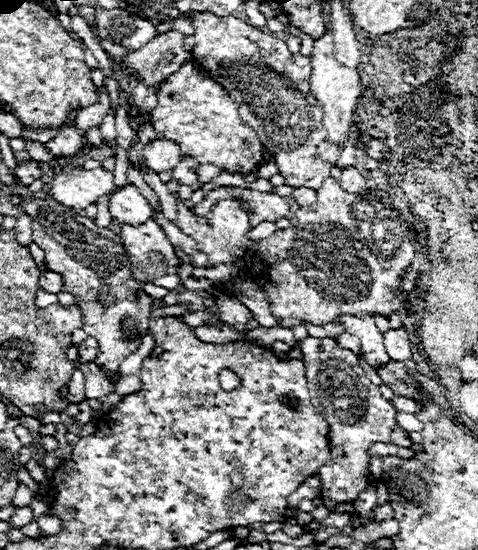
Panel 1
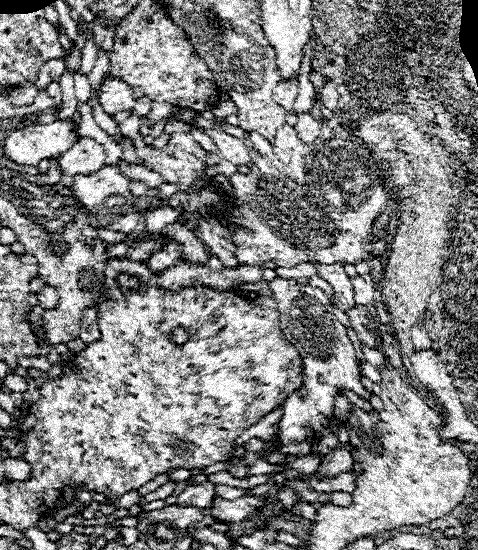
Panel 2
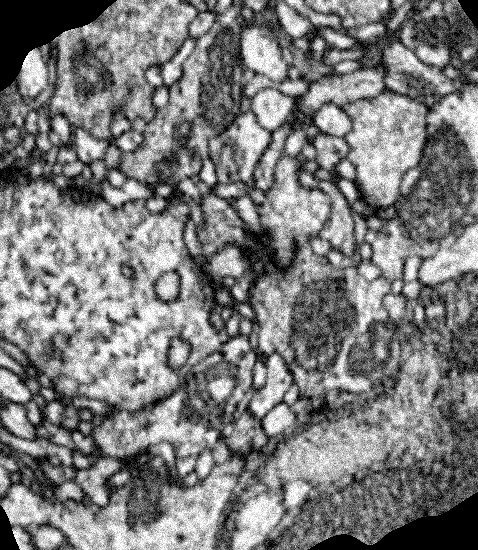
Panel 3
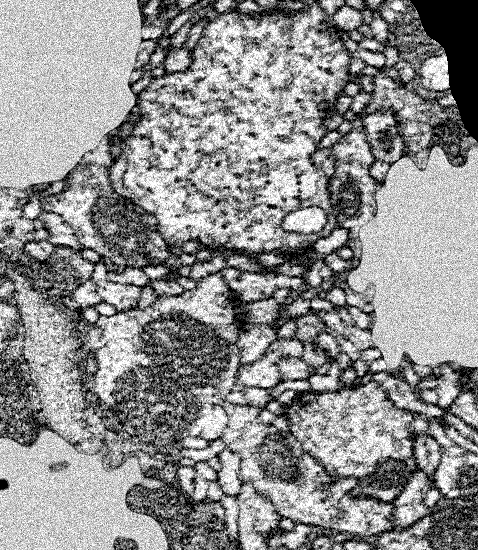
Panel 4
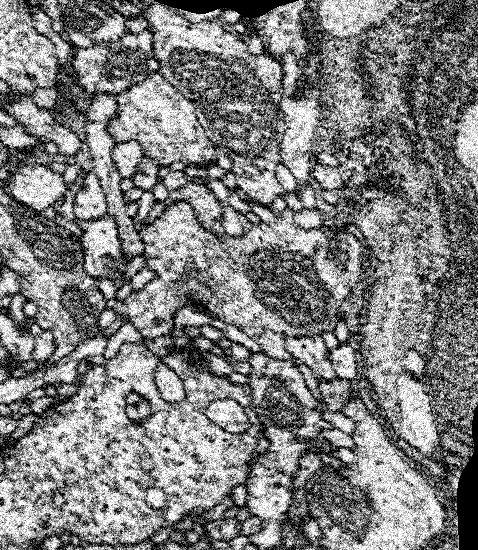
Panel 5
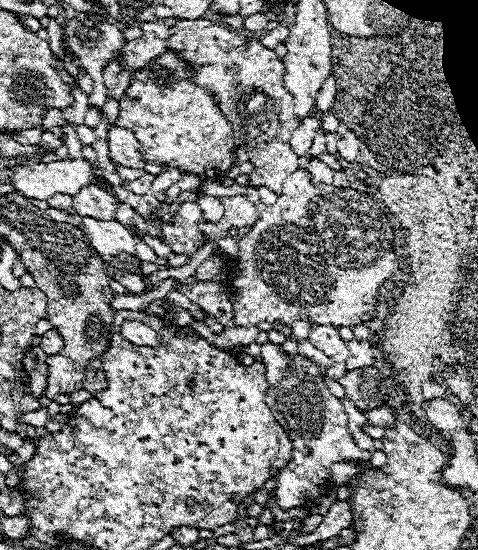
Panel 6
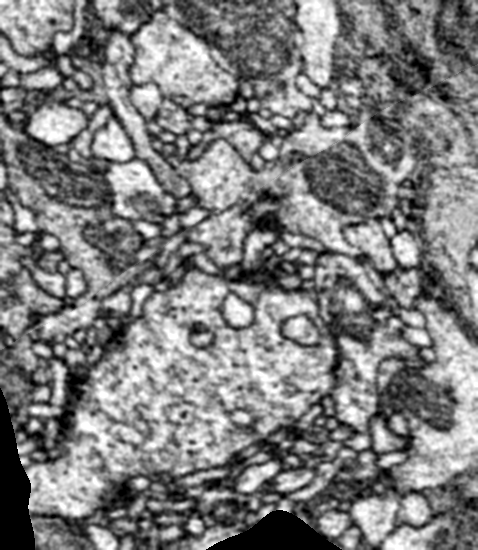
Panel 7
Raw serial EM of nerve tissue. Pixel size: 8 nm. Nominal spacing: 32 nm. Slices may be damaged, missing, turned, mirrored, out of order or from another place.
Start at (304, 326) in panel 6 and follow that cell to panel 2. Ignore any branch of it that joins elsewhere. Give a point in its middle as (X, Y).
(305, 271)

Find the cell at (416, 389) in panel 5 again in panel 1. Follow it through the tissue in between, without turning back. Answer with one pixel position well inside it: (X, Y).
(477, 399)

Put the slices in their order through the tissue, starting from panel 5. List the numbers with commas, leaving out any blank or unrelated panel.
5, 7, 3, 1, 2, 6, 4

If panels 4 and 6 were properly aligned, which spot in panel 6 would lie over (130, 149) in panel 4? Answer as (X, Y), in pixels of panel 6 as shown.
(259, 474)

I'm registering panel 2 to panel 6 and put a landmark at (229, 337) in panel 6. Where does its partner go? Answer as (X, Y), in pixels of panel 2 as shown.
(231, 275)

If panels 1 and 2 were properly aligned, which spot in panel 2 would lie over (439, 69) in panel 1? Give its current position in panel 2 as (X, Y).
(385, 22)

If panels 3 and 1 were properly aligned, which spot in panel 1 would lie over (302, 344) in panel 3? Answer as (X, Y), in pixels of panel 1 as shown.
(338, 286)

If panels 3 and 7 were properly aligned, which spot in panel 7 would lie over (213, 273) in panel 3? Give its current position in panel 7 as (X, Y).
(253, 263)

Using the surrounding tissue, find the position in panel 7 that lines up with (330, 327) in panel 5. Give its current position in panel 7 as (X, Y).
(383, 210)

